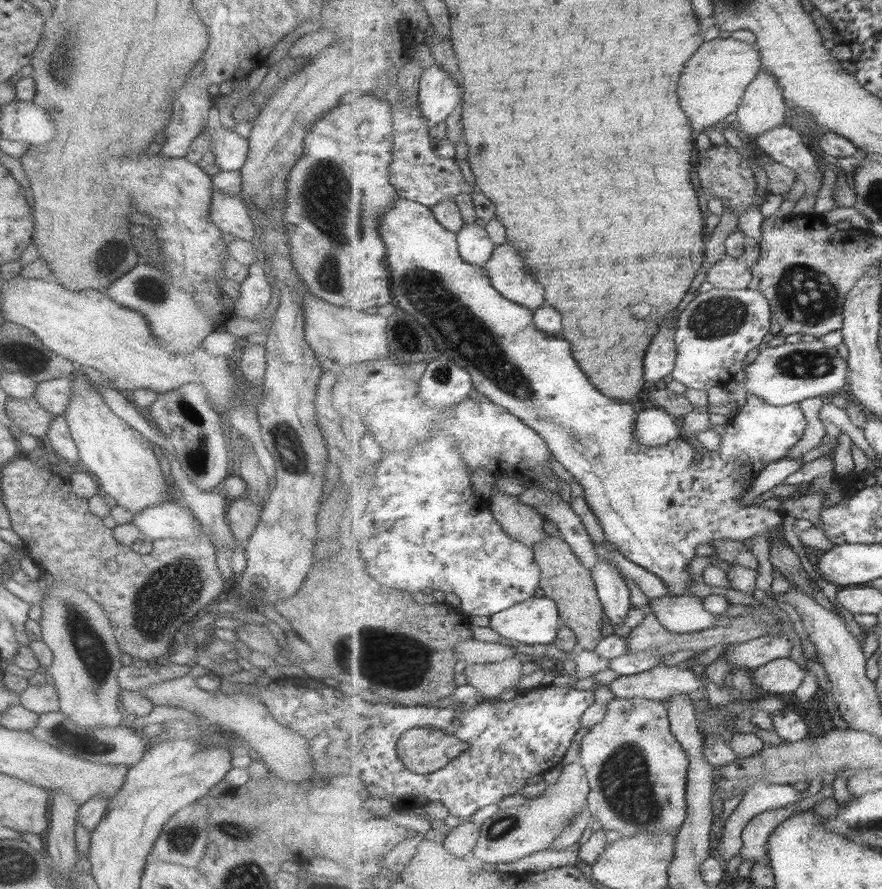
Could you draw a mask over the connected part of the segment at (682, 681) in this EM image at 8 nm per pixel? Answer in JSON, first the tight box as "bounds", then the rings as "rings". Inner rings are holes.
{"bounds":[609,665,707,701],"rings":[[[660,665],[633,676],[619,676],[609,684],[615,699],[647,698],[661,701],[667,697],[689,695],[707,698],[705,682],[689,669]]]}

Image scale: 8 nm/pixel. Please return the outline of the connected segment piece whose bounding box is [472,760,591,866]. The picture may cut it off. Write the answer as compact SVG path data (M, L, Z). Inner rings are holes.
M579 760L564 766L559 779L554 785L548 785L537 799L527 800L519 807L507 807L486 819L481 825L481 836L473 850L474 860L499 865L500 862L512 863L520 858L549 849L549 846L561 836L561 832L571 824L571 820L583 812L583 806L588 804L591 792L590 781L587 779L585 768Z

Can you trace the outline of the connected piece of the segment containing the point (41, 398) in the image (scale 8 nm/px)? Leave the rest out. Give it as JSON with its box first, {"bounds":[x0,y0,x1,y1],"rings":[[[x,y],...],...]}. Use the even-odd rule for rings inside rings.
{"bounds":[32,377,71,415],"rings":[[[66,377],[38,382],[32,393],[35,402],[52,415],[62,415],[71,400],[71,381]]]}

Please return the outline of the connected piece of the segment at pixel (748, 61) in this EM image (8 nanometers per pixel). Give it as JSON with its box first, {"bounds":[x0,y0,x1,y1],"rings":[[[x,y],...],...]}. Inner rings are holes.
{"bounds":[681,37,763,136],"rings":[[[731,37],[705,41],[693,62],[689,62],[689,70],[681,76],[681,100],[685,102],[685,112],[693,118],[693,136],[739,110],[749,85],[763,70],[757,45]]]}

